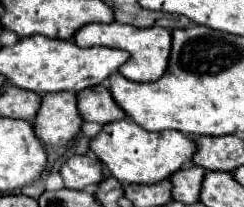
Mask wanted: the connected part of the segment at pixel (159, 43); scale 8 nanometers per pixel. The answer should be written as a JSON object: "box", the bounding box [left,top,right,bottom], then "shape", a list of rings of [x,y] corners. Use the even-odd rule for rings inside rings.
{"box":[73,24,171,82],"shape":[[[87,24],[79,28],[73,36],[73,42],[79,48],[91,48],[91,46],[107,46],[107,48],[119,48],[129,52],[129,60],[119,68],[119,72],[127,80],[137,82],[151,82],[155,78],[161,78],[167,70],[167,58],[171,52],[171,30],[163,28],[135,28],[127,24]]]}

